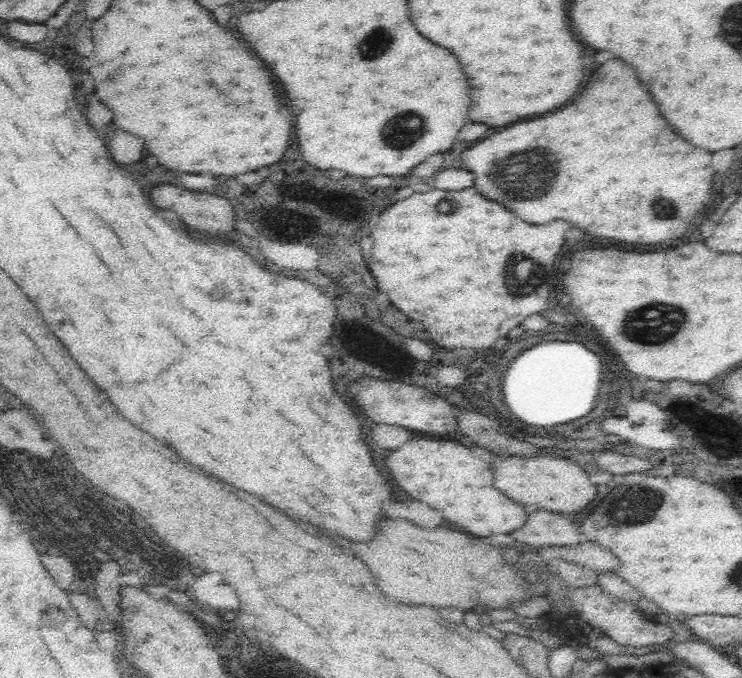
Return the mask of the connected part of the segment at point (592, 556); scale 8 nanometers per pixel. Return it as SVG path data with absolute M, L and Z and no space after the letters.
M588 540L578 543L576 546L544 546L544 550L550 551L555 558L594 571L604 570L613 573L618 568L618 560L610 551Z

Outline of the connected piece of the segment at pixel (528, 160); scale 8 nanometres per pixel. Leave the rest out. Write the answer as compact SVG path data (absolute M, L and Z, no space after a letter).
M608 60L606 64L602 64L590 78L590 82L584 86L584 90L574 96L568 104L556 108L556 112L550 114L542 114L540 118L528 120L528 122L520 122L514 124L502 132L496 132L484 140L480 140L478 144L466 148L460 154L460 160L464 164L463 168L474 175L474 186L478 188L480 194L488 196L490 200L496 200L498 204L504 204L508 210L512 210L520 220L528 222L528 224L546 224L552 220L566 220L570 224L574 224L576 228L584 230L586 234L598 236L598 238L616 238L622 242L632 242L632 244L658 244L666 238L680 238L686 228L688 222L696 216L696 212L708 202L712 184L710 178L714 176L712 170L712 154L704 152L700 148L694 148L692 144L684 142L670 126L668 122L662 118L658 106L654 104L652 96L646 92L646 88L642 86L642 82L636 78L636 72L622 60Z

